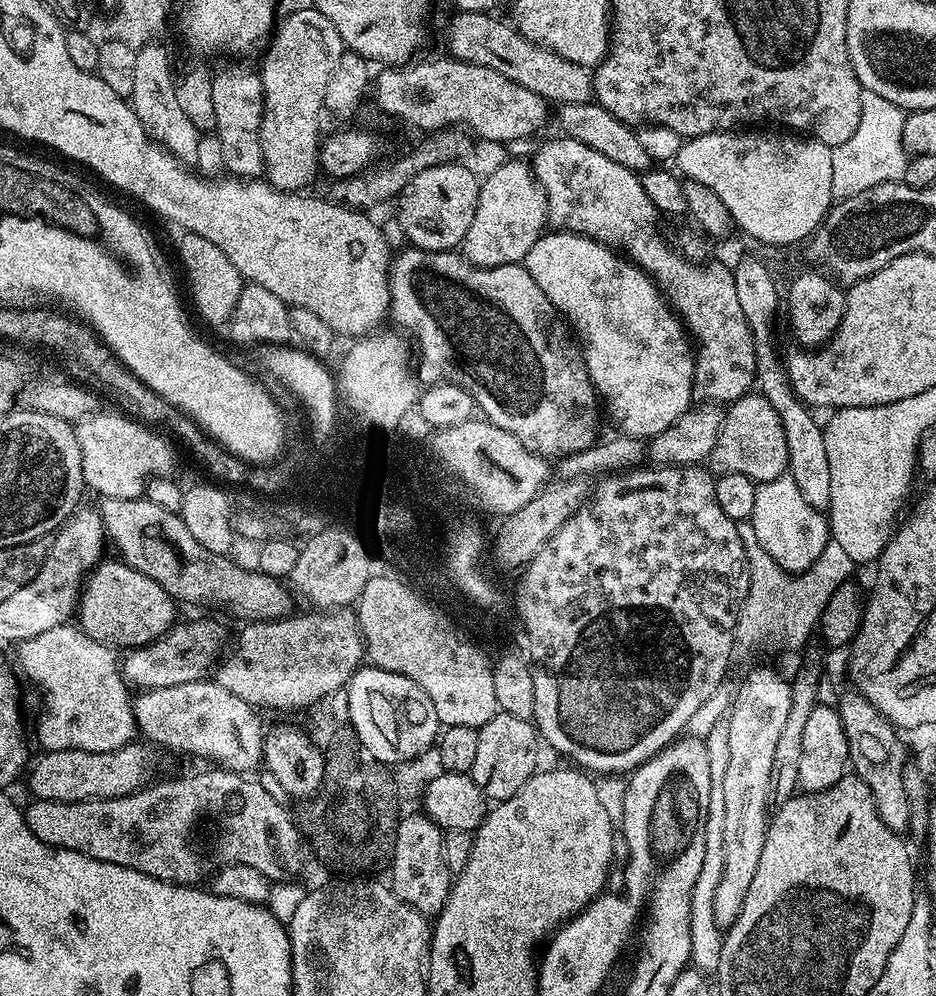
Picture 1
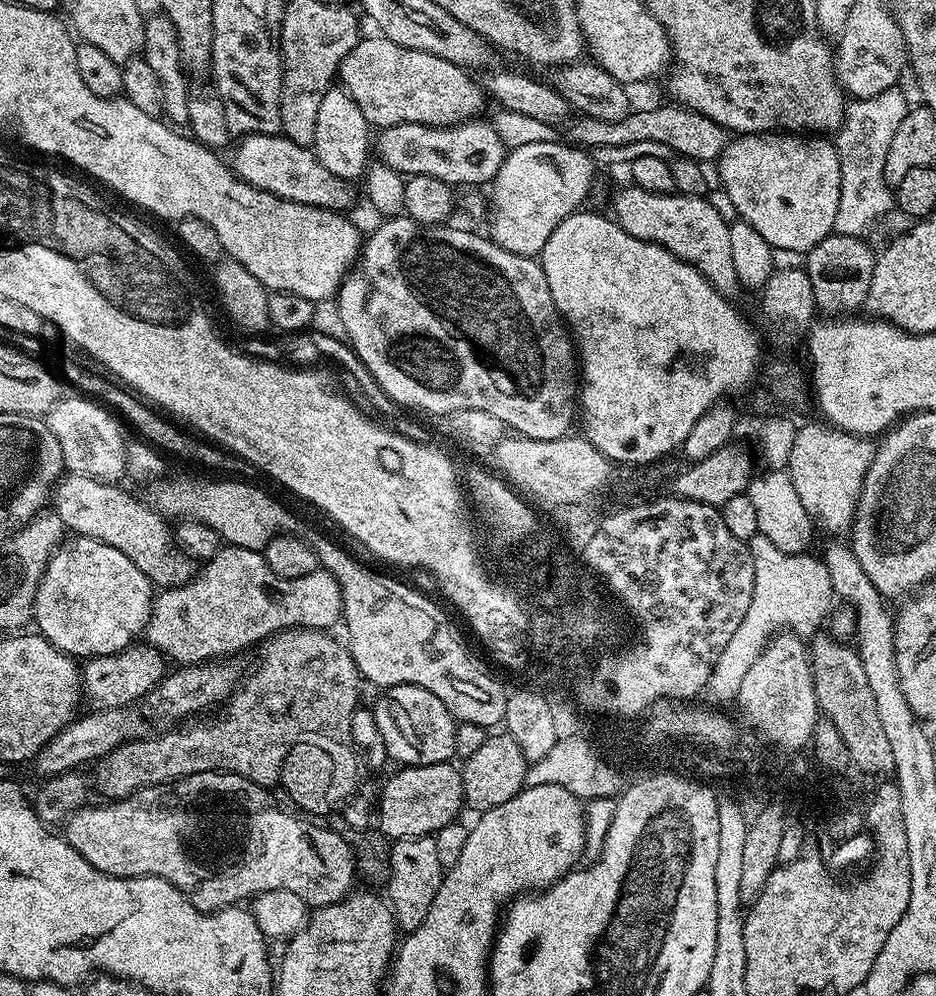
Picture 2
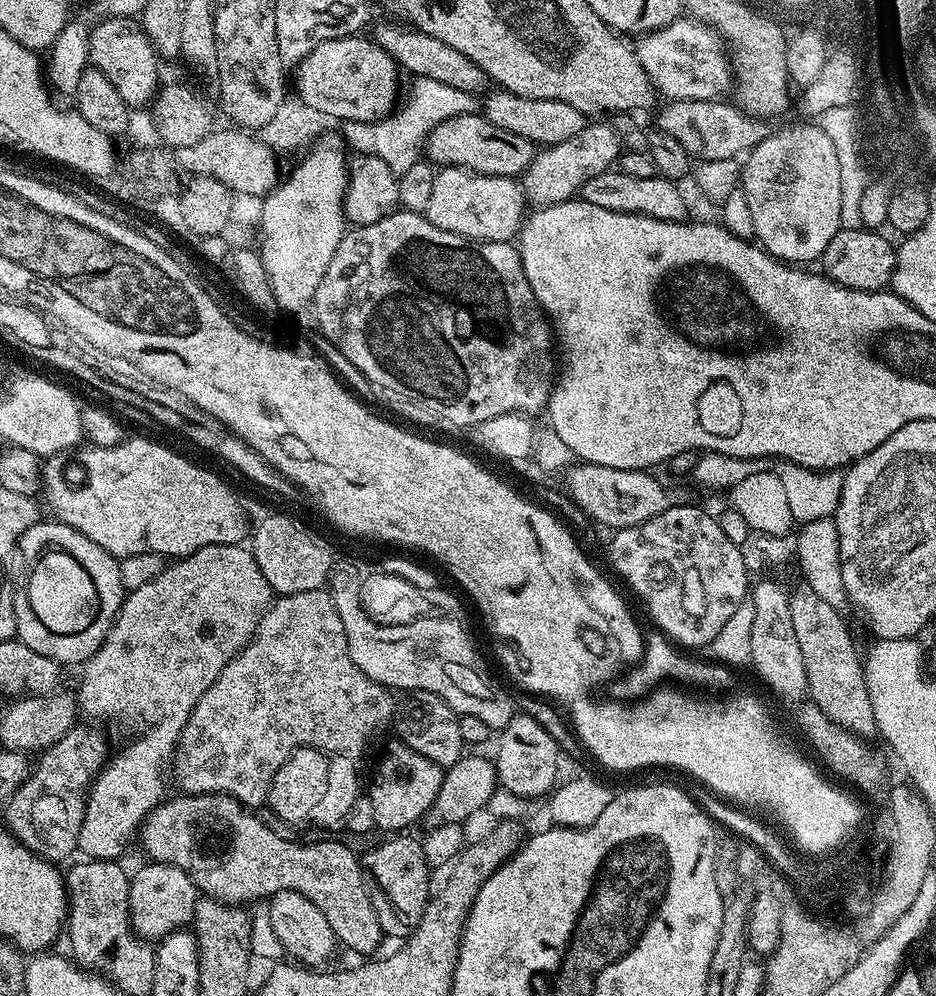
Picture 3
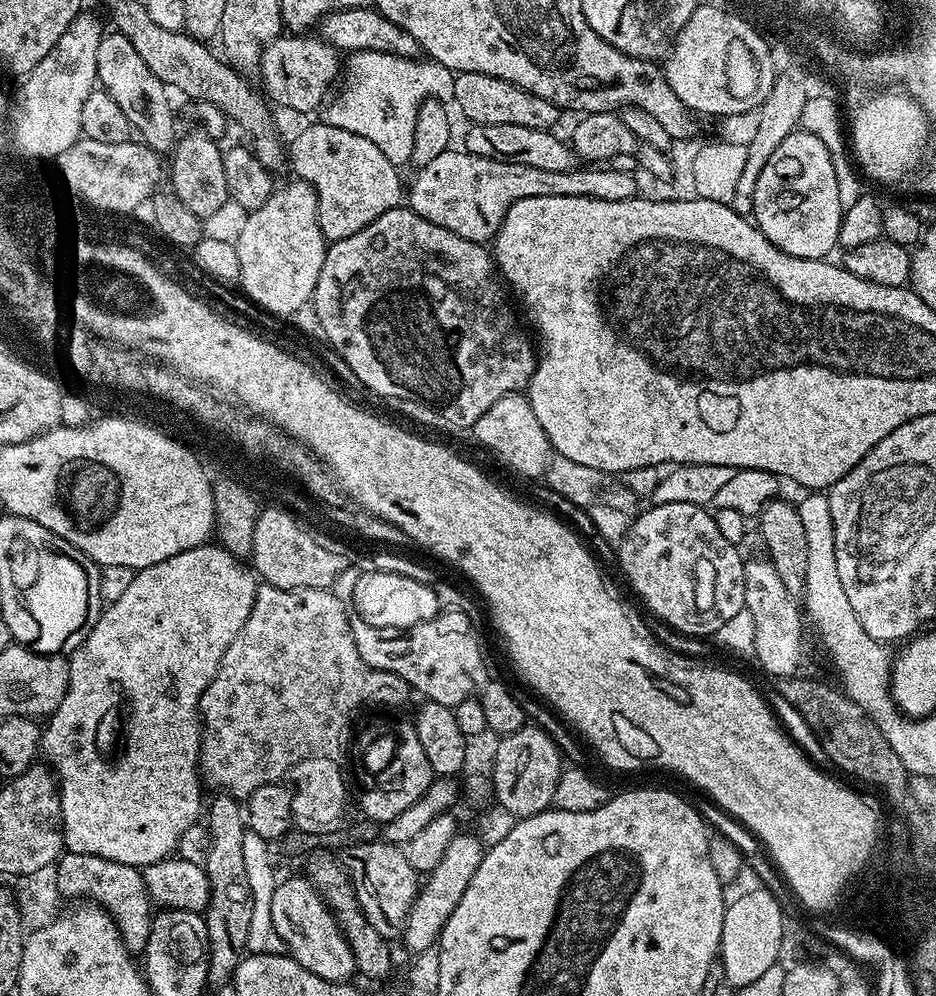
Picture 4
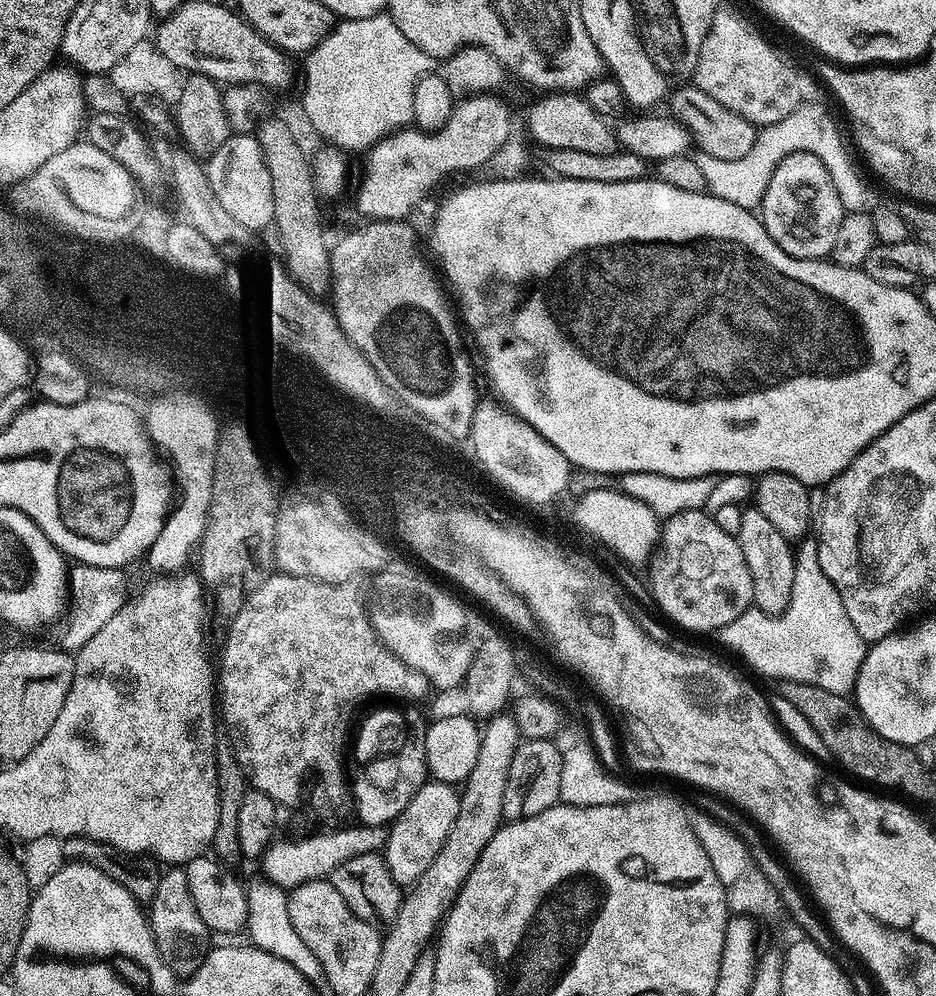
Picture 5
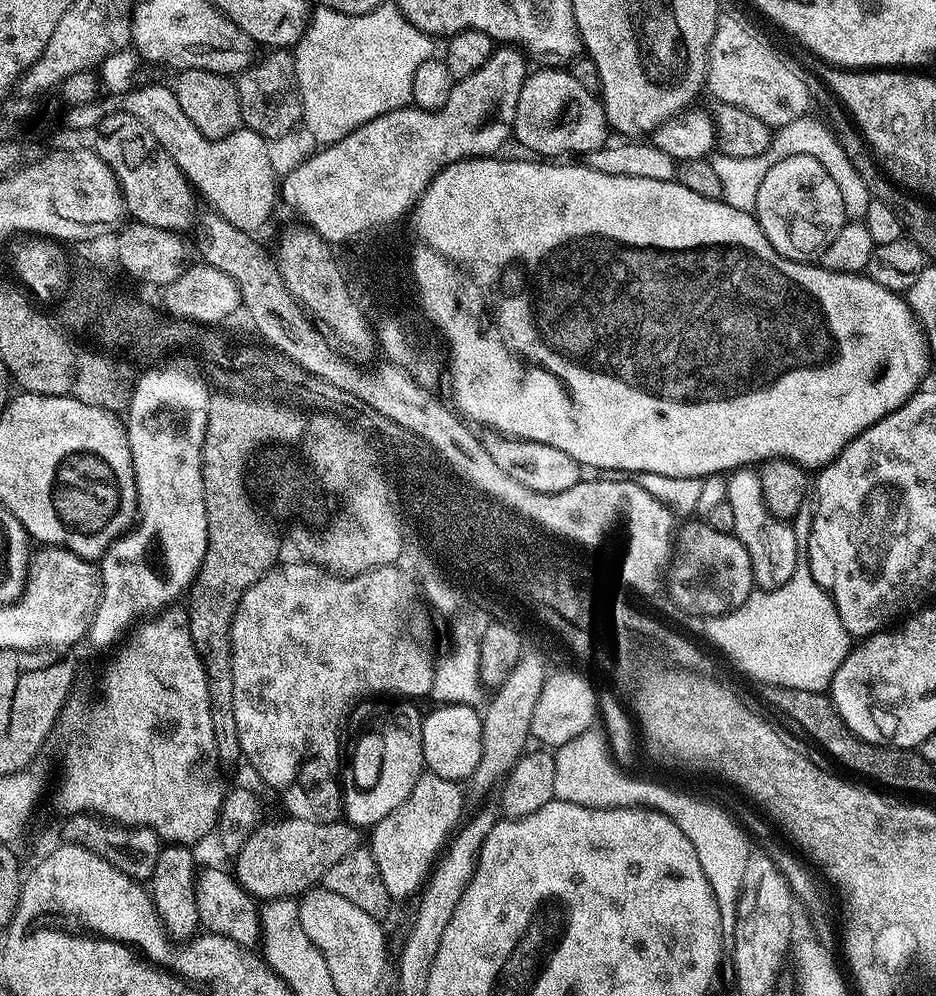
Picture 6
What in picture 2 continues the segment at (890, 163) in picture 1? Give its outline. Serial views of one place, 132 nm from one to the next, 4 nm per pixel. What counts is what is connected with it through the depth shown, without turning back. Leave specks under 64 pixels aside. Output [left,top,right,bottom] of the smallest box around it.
[833,87,910,237]

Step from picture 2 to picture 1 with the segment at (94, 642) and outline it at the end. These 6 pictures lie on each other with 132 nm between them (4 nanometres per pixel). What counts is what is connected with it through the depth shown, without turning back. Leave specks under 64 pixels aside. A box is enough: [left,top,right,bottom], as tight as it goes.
[78,559,177,649]

